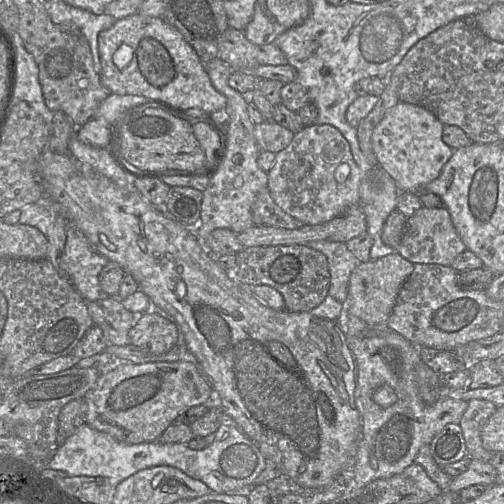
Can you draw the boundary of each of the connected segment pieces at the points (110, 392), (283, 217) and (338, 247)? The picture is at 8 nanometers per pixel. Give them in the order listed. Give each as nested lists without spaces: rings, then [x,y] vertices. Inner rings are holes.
[[[187,360],[176,362],[117,362],[117,366],[106,374],[101,374],[95,386],[83,400],[87,405],[86,424],[105,432],[115,440],[126,444],[140,444],[158,441],[163,432],[173,424],[178,416],[193,406],[203,405],[213,389],[200,369]]]
[[[268,187],[262,188],[252,205],[252,218],[255,226],[271,226],[295,229],[305,224],[283,211],[272,199]]]
[[[318,240],[307,246],[322,252],[327,258],[330,273],[328,294],[341,303],[346,301],[351,273],[361,262],[344,242]]]

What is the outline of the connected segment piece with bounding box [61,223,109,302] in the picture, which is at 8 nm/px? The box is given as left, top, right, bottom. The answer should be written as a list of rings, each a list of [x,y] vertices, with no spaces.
[[[68,223],[66,236],[61,268],[86,301],[106,298],[100,287],[99,274],[109,259],[95,251],[86,237]]]

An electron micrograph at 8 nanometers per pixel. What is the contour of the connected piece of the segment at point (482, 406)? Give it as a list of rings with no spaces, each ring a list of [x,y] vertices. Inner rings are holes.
[[[488,400],[468,401],[468,406],[458,424],[462,428],[469,459],[490,462],[493,458],[494,453],[483,447],[481,431],[496,408],[495,404]]]

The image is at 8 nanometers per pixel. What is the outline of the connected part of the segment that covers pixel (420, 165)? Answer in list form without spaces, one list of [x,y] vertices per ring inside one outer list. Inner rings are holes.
[[[401,101],[392,107],[374,128],[372,145],[378,165],[387,171],[402,191],[420,193],[428,183],[439,176],[445,164],[450,160],[454,150],[444,143],[443,128],[444,124],[429,110]]]

